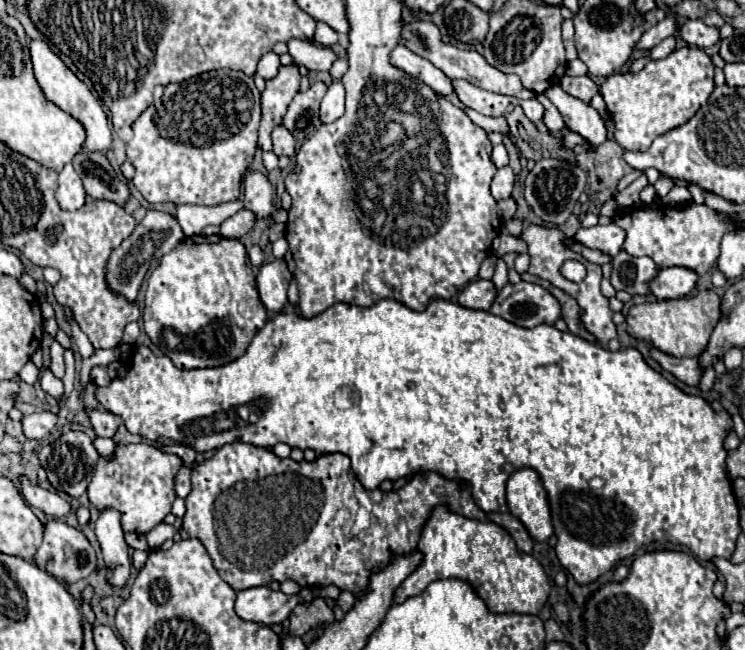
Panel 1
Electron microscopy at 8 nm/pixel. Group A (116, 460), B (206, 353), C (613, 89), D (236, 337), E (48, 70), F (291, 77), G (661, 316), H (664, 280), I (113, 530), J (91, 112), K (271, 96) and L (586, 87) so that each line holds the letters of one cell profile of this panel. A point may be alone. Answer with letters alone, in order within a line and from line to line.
A
B D
C
E J
F K
G
H
I
L

